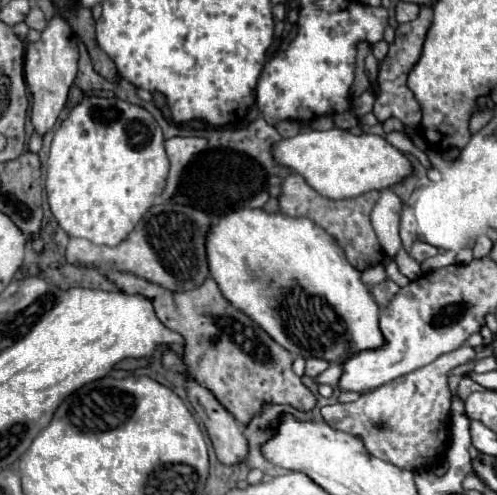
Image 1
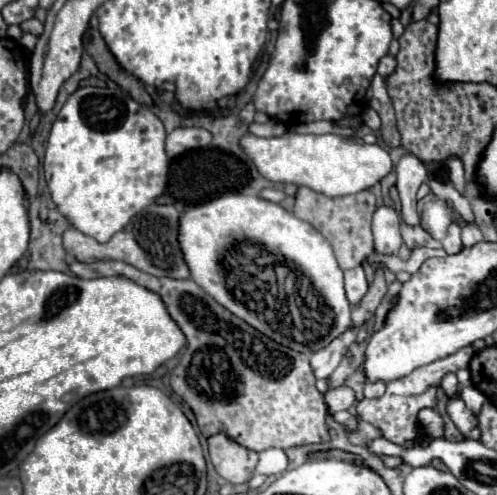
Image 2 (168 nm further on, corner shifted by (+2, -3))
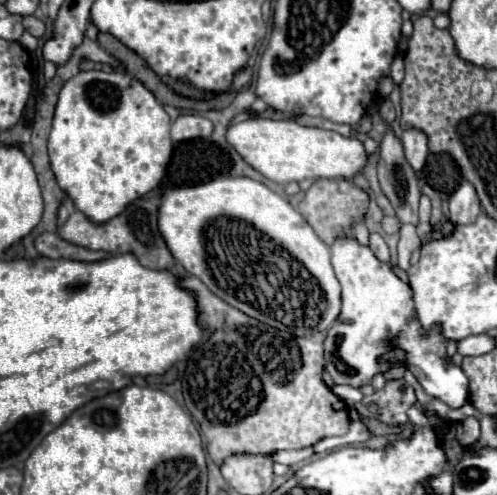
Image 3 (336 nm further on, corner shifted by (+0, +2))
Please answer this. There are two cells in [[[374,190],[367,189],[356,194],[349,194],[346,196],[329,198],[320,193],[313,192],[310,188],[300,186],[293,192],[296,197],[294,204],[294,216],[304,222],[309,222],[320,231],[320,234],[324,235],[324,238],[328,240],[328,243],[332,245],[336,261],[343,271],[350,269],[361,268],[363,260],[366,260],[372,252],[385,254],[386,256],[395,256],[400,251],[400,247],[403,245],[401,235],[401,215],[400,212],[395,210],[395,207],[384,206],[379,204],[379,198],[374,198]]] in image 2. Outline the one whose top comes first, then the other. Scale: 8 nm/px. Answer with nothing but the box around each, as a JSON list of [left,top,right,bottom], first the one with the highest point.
[[293,186,379,271],[371,204,403,256]]

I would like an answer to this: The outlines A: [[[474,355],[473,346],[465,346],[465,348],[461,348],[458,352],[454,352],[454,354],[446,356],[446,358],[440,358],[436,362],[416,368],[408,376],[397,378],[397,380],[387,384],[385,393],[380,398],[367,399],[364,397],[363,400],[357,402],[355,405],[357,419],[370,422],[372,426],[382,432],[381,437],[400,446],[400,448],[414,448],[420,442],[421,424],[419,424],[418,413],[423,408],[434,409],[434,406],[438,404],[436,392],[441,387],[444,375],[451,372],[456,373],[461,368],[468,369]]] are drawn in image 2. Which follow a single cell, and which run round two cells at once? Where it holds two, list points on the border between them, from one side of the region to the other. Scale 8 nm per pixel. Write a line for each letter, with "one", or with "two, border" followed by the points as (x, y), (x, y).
A: one

